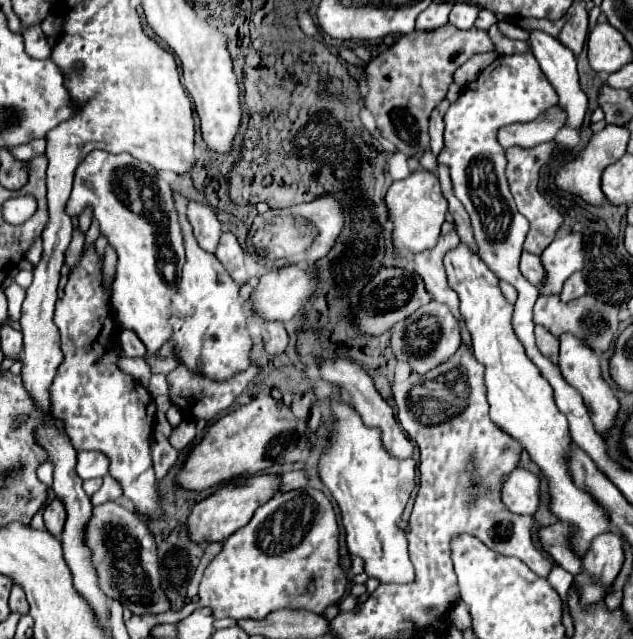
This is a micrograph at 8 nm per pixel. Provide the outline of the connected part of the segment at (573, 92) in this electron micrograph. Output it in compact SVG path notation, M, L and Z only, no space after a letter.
M532 31L528 37L528 45L532 49L532 55L536 55L536 61L540 63L544 75L548 77L548 81L552 83L552 87L556 89L558 97L560 97L560 105L568 111L568 119L566 125L572 129L578 129L580 123L584 121L584 113L588 109L588 99L582 93L580 85L578 85L578 71L576 71L576 57L572 55L570 49L566 49L558 39L554 39L552 35L544 33L544 31Z

